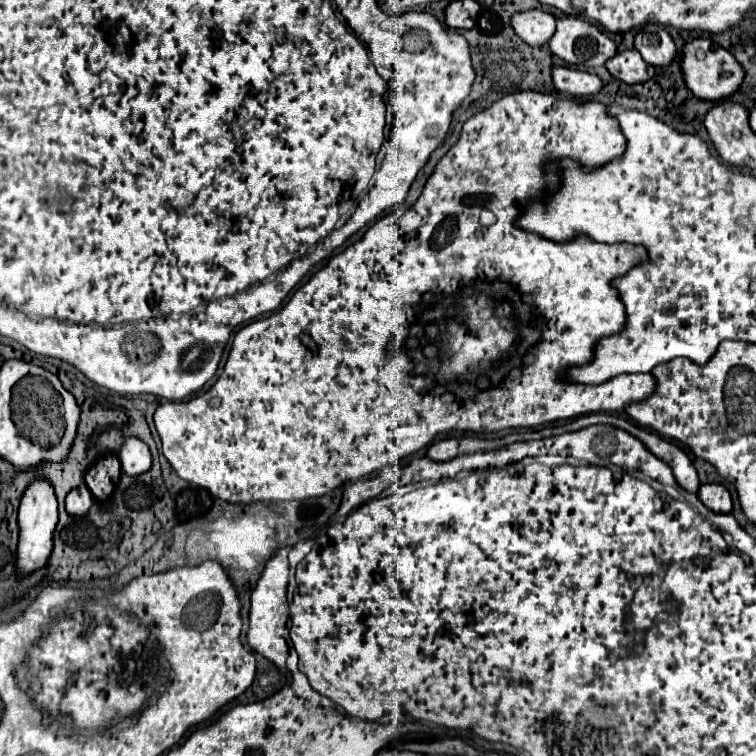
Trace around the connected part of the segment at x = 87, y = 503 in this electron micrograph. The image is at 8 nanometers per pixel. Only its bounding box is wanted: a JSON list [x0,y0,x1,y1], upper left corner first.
[66,484,94,518]

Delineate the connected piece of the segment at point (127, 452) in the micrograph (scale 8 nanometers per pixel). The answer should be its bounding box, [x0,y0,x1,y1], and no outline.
[118,438,152,476]

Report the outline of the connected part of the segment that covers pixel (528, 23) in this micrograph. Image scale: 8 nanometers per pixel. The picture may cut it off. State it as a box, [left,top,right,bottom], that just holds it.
[510,10,556,46]

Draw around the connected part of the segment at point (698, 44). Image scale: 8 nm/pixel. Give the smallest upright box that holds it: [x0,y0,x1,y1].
[682,38,744,102]

